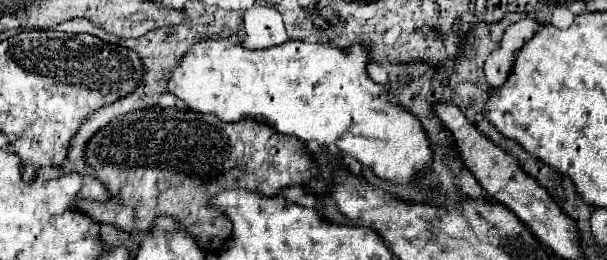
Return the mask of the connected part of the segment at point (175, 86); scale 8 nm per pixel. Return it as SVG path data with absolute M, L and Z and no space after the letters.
M227 39L199 41L195 43L171 71L167 79L167 93L181 99L189 109L197 113L213 113L219 121L233 123L243 117L263 121L283 135L297 137L301 141L317 141L319 145L337 145L341 153L351 155L381 179L411 185L419 171L427 171L431 163L431 149L427 135L417 117L389 103L387 89L373 83L367 77L367 47L363 43L353 45L349 51L341 51L323 43L285 41L283 45L249 51Z

